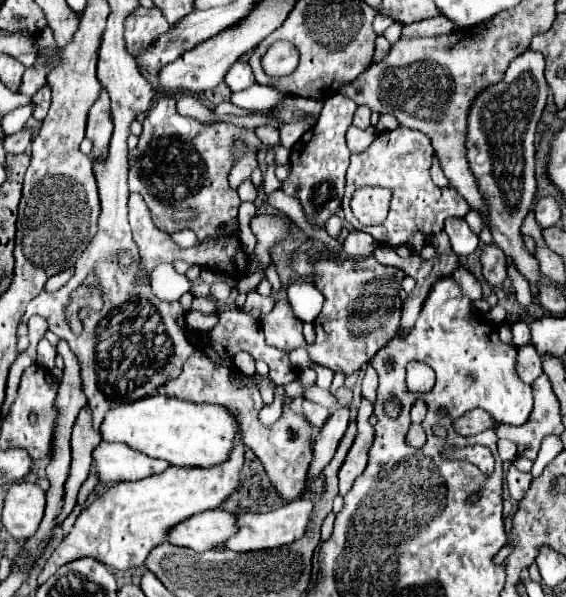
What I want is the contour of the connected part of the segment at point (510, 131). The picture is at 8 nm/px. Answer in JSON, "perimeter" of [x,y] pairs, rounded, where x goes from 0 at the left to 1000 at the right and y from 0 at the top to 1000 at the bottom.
{"perimeter":[[[931,84],[913,94],[899,107],[889,137],[864,144],[864,151],[853,151],[853,157],[846,157],[839,178],[832,178],[825,218],[825,265],[864,342],[860,375],[867,382],[875,409],[892,422],[899,436],[906,436],[910,449],[931,466],[938,479],[949,479],[956,472],[952,439],[928,415],[917,382],[945,332],[942,235],[970,161],[970,144],[963,137],[959,117],[959,90]]]}

